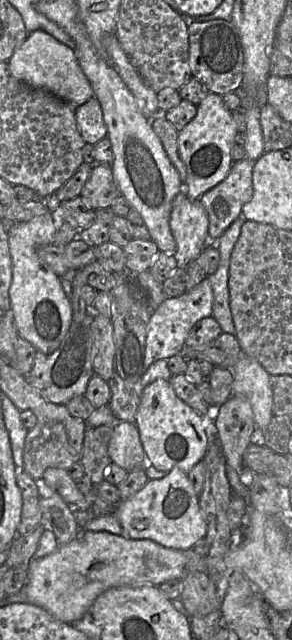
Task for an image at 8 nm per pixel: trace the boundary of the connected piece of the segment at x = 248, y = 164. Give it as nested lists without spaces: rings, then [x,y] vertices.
[[[249,158],[233,162],[227,177],[199,198],[208,215],[211,241],[217,241],[234,220],[242,216],[243,205],[251,200],[254,163]]]

